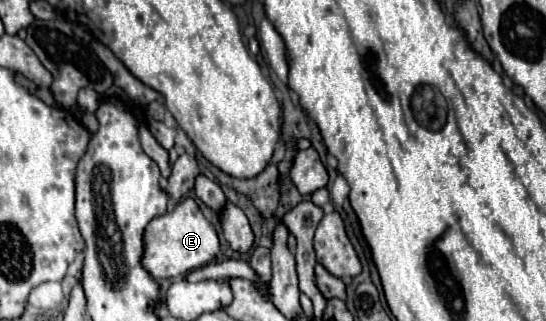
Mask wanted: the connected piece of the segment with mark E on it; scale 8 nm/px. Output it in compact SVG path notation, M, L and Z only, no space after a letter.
M193 198L181 200L173 212L153 218L143 236L143 268L155 278L179 278L189 274L195 268L201 268L215 260L219 252L219 238L211 222L203 216Z

